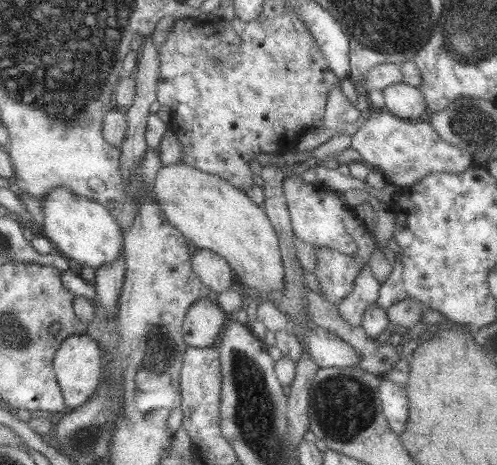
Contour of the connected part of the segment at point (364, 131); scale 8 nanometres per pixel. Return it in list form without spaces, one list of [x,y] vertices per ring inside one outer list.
[[[386,110],[374,112],[362,123],[358,132],[352,136],[350,147],[381,173],[388,184],[400,188],[413,186],[434,172],[461,174],[477,163],[470,151],[442,140],[430,123],[418,119],[401,119]]]

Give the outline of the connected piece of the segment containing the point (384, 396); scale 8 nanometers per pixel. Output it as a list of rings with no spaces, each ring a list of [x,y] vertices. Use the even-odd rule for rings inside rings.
[[[383,380],[379,386],[382,410],[388,420],[388,426],[398,436],[405,431],[409,419],[410,402],[406,388],[394,384],[392,380]]]

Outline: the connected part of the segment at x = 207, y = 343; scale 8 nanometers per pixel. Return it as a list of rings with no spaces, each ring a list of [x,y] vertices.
[[[214,296],[194,302],[186,314],[183,324],[184,342],[188,346],[204,348],[216,346],[218,335],[231,319],[218,306]]]

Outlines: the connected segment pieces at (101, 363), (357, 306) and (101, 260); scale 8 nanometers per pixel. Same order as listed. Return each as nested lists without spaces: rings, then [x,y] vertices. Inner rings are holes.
[[[72,335],[65,340],[55,359],[57,377],[65,392],[66,402],[70,408],[78,408],[96,392],[96,388],[103,382],[105,369],[105,352],[93,337],[84,335]]]
[[[370,264],[354,280],[354,288],[338,305],[341,318],[350,326],[361,326],[364,312],[378,301],[381,282],[374,278]]]
[[[68,188],[55,189],[44,201],[45,232],[64,255],[88,268],[112,264],[123,252],[125,231],[108,208],[97,201],[74,194]]]

